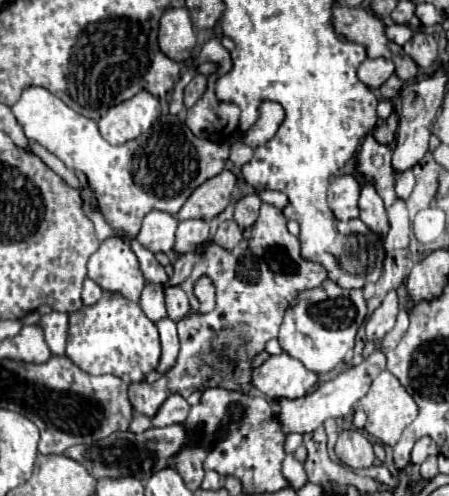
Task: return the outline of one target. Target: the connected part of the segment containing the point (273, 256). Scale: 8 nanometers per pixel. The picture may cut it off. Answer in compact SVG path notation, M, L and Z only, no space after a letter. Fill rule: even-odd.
M262 203L260 217L244 231L242 243L232 251L220 249L212 243L212 247L206 249L202 259L194 265L192 275L180 285L190 297L192 309L184 321L176 323L180 335L180 361L176 367L180 367L171 369L167 377L162 375L154 383L132 383L128 389L132 407L154 417L158 407L174 393L184 399L197 390L205 391L210 387L248 393L252 389L252 359L264 351L270 339L278 337L288 305L292 305L298 293L322 285L326 277L328 275L320 263L304 261L300 257L300 241L288 233L282 211ZM202 275L208 275L216 285L216 307L210 313L198 313L198 299L192 293L196 279Z

